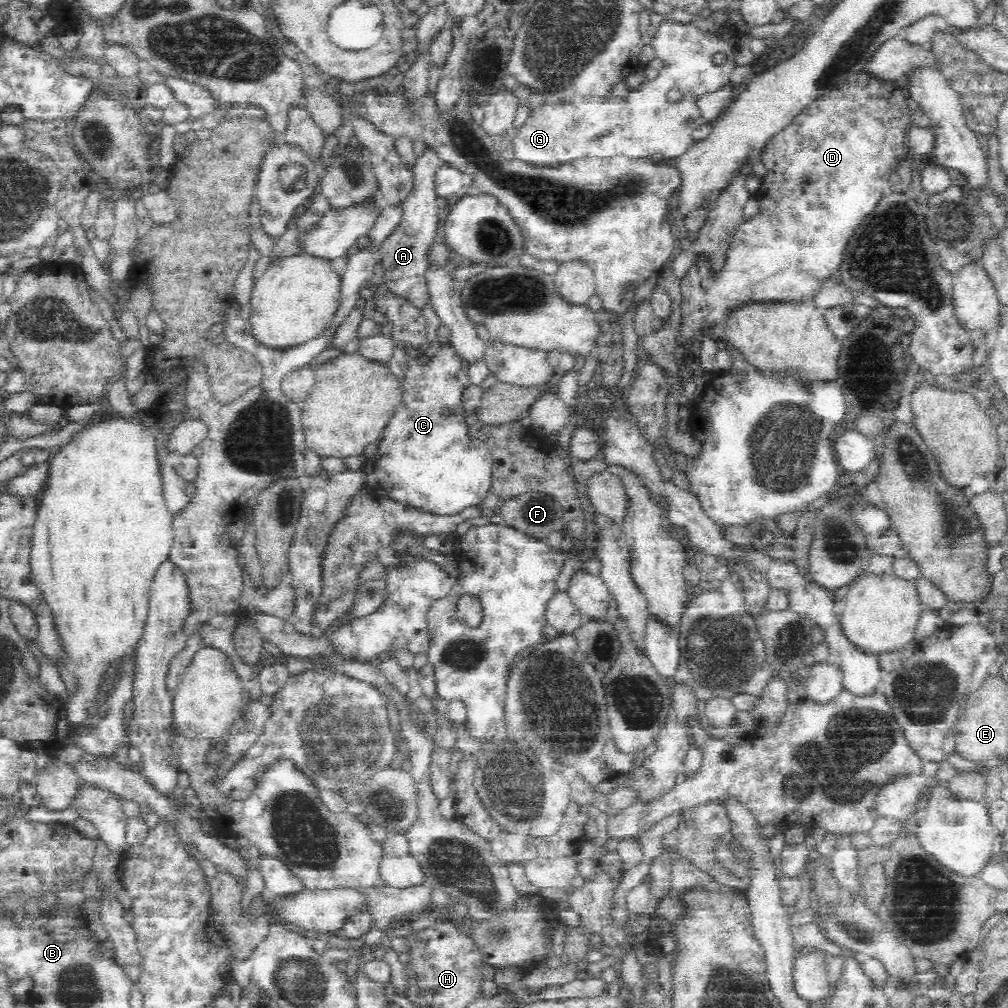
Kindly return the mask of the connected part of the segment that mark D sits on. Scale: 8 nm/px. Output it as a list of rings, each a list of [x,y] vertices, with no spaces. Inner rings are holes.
[[[864,70],[810,101],[786,128],[766,143],[761,162],[767,173],[754,195],[760,203],[758,214],[750,219],[742,218],[731,237],[720,272],[713,270],[710,253],[700,253],[694,266],[681,279],[678,342],[686,355],[694,348],[696,338],[713,336],[714,328],[725,326],[734,310],[750,304],[807,302],[814,299],[822,284],[836,278],[850,236],[890,191],[889,174],[900,158],[908,154],[905,134],[912,124],[908,98],[898,82],[880,80]]]

